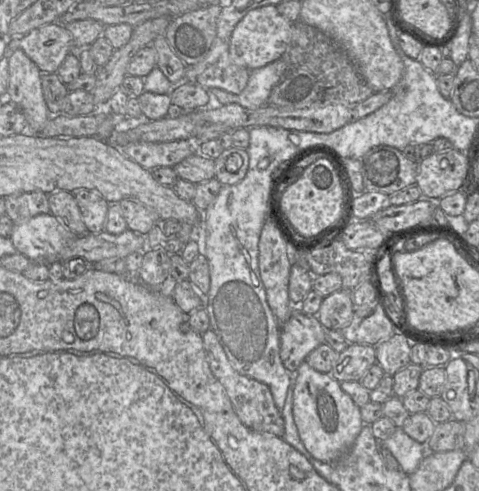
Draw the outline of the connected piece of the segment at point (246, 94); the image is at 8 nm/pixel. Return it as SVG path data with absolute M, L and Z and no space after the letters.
M278 59L264 67L250 70L248 83L239 94L232 94L219 88L208 91L211 91L222 105L236 103L244 108L257 109L267 104L271 90L286 69L287 64L282 59Z

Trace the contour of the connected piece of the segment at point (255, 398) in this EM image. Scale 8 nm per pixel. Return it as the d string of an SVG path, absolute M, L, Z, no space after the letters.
M211 328L202 334L202 339L210 369L223 386L240 421L254 431L283 437L284 420L275 405L269 387L262 382L238 373L232 367L217 335Z

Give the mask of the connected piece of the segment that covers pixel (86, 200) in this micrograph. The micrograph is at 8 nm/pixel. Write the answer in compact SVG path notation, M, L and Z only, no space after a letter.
M78 188L72 193L87 231L89 233L103 231L110 203L96 189Z

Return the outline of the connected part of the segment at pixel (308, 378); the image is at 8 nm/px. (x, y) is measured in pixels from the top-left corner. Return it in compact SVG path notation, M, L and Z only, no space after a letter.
M302 362L295 372L293 418L299 437L309 453L324 463L335 463L352 447L364 422L360 407L343 392L340 382L329 373L321 373Z

